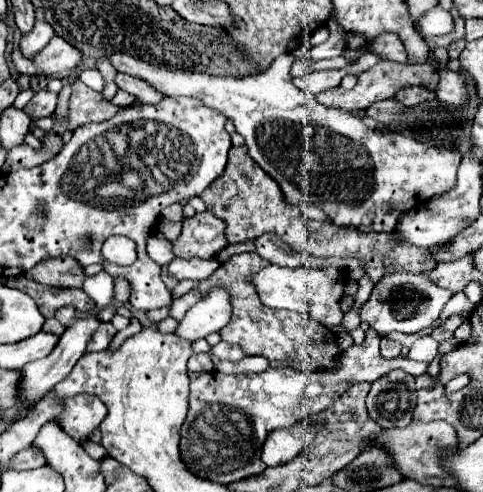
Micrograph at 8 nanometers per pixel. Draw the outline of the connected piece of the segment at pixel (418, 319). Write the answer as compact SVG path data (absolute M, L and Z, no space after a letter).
M394 271L390 275L384 275L384 279L374 285L370 299L362 305L360 319L378 333L418 333L438 319L442 307L448 303L450 297L450 291L436 287L436 283L428 281L428 277L422 273Z

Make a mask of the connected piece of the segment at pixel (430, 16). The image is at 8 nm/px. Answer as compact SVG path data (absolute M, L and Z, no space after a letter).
M434 7L428 13L424 13L416 21L416 29L420 37L432 37L432 35L446 35L454 29L452 25L452 15L444 11L442 7Z

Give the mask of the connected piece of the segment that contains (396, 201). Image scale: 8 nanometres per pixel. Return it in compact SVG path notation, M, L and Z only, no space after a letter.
M114 53L114 55L110 57L110 61L112 61L112 65L116 67L116 71L126 73L126 75L132 75L132 77L140 77L140 79L148 81L148 85L156 87L162 95L168 95L168 97L172 97L172 95L196 97L196 99L202 99L208 107L214 107L214 109L218 109L218 111L224 111L224 115L234 121L236 131L244 137L244 143L246 143L246 147L248 147L250 157L252 157L274 181L278 181L278 185L280 185L286 201L288 201L288 203L294 203L294 205L300 205L300 203L304 203L304 201L316 201L318 207L328 215L328 219L330 219L334 225L338 225L338 227L356 227L356 229L360 229L360 231L376 231L376 233L388 231L388 233L390 233L390 231L394 231L394 227L396 227L396 223L398 223L398 219L400 219L400 215L402 215L404 211L410 211L410 209L414 209L414 207L420 207L420 205L426 203L428 199L432 199L432 197L436 197L436 195L442 195L444 191L450 191L450 187L456 185L456 173L458 173L458 165L460 165L460 159L462 159L462 155L458 153L458 149L434 149L434 147L428 147L428 145L424 145L424 143L420 143L420 141L416 141L416 139L412 139L412 137L406 137L406 135L402 135L402 133L392 133L392 131L382 131L382 129L376 129L376 127L368 127L368 125L364 125L356 115L348 113L348 111L344 111L344 109L332 109L332 107L320 105L314 97L310 97L310 95L306 95L304 91L300 91L298 87L294 87L292 79L290 79L290 67L292 67L292 63L294 63L294 55L290 55L290 53L284 53L284 55L280 55L276 61L272 61L272 65L270 65L264 73L258 73L256 77L242 77L242 79L236 79L236 77L212 77L212 75L204 75L204 73L196 73L196 71L180 71L180 69L178 69L178 71L170 71L170 69L158 67L158 65L154 65L154 63L136 59L136 57L128 55L128 53Z

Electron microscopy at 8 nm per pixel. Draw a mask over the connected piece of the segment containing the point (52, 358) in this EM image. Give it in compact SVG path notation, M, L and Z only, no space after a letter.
M90 313L90 315L82 317L82 319L72 321L72 323L66 327L66 331L62 333L60 343L56 345L56 349L54 349L48 357L44 357L44 359L40 359L40 361L26 363L24 369L22 369L22 383L20 383L20 395L22 395L22 399L38 401L38 399L44 397L56 383L60 383L60 381L72 371L72 367L76 365L76 361L86 353L86 345L88 345L88 341L92 339L92 335L94 335L94 331L98 329L98 325L100 325L100 319L98 319L96 313Z

